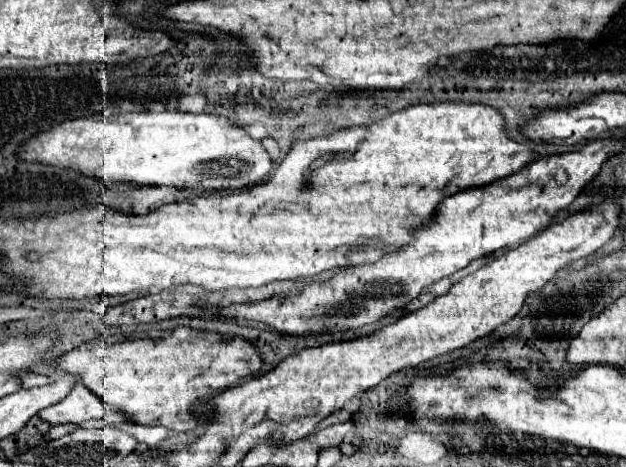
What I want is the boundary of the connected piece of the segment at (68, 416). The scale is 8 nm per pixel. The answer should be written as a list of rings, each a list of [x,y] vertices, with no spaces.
[[[81,383],[73,385],[69,395],[65,399],[61,399],[61,403],[51,405],[49,409],[43,409],[39,413],[39,417],[51,425],[83,423],[89,419],[105,419],[107,423],[123,421],[121,409],[117,409],[115,405],[103,403],[91,391],[87,391]]]

